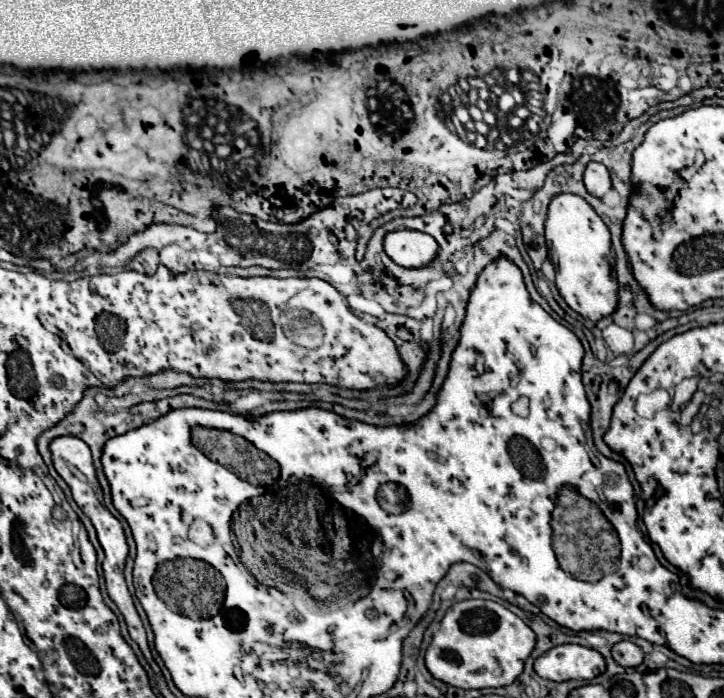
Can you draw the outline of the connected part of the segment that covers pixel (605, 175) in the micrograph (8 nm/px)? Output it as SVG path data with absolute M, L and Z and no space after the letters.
M590 161L584 169L584 185L592 195L602 199L602 195L612 187L608 169L598 161Z

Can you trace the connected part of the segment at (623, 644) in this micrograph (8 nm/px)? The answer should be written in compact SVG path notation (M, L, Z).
M624 639L612 647L612 659L622 667L638 667L644 659L644 651L632 641Z

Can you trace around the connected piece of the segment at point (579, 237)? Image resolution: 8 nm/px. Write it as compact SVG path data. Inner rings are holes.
M574 193L554 195L548 205L546 241L558 255L556 287L564 301L582 317L598 321L616 309L616 275L610 257L610 231L596 211Z

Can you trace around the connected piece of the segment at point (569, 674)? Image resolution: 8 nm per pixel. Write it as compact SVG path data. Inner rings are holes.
M558 645L540 655L534 663L534 671L548 681L568 679L594 679L606 671L604 657L596 649L582 645Z

